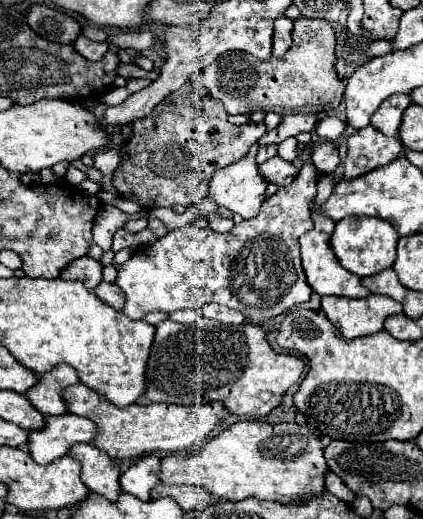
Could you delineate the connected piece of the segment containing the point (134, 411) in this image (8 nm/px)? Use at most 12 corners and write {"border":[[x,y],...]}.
{"border":[[83,384],[61,392],[115,458],[193,448],[223,404],[111,406]]}

